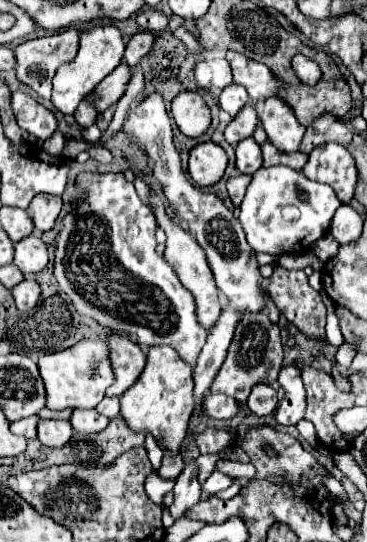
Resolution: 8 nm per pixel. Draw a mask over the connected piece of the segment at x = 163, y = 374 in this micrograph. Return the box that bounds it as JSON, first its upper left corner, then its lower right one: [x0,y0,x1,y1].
[121,347,195,455]

